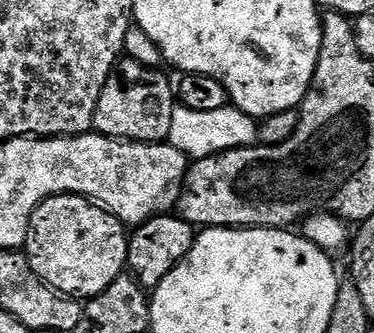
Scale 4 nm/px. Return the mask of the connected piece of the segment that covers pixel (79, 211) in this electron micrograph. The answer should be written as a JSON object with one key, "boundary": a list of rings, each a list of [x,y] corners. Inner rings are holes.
{"boundary":[[[55,194],[32,212],[24,253],[32,264],[32,272],[36,272],[36,276],[40,276],[40,280],[47,282],[53,290],[71,298],[89,300],[102,294],[104,288],[111,286],[117,278],[123,277],[129,247],[127,227],[106,207],[83,198],[81,194]]]}

